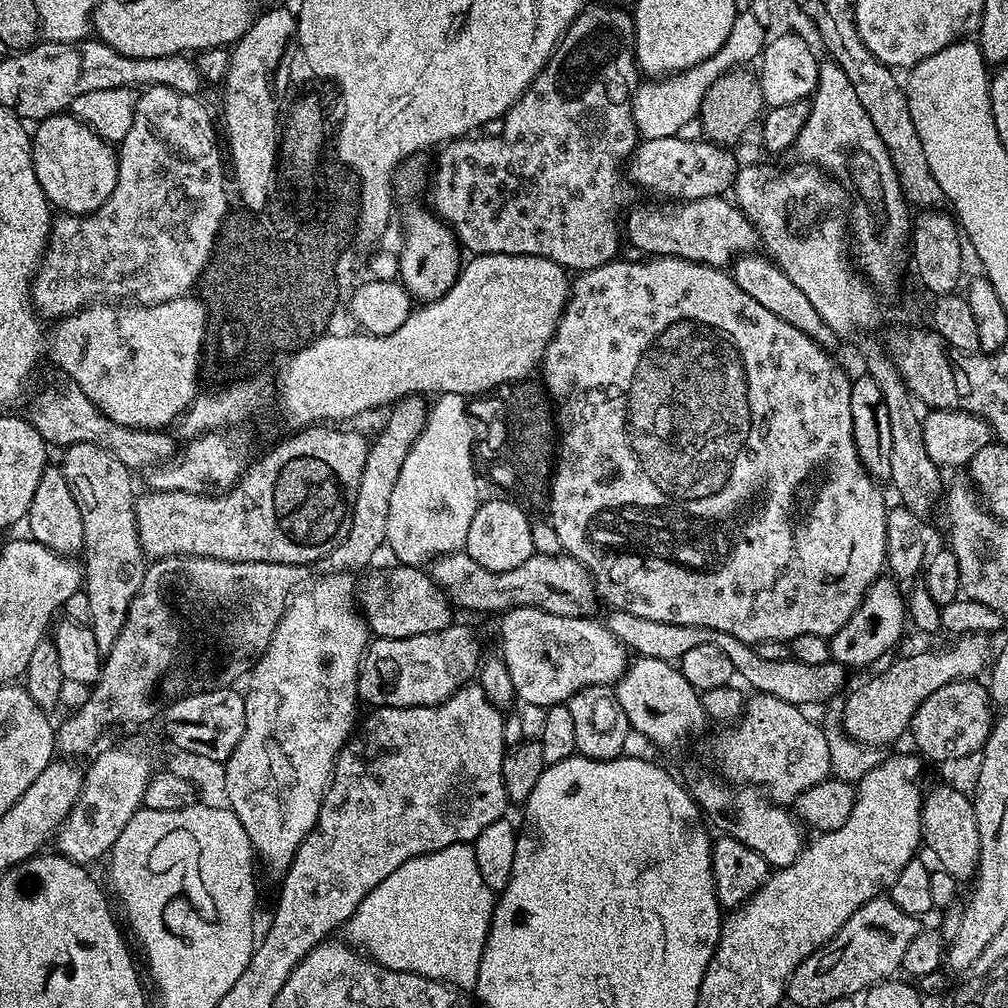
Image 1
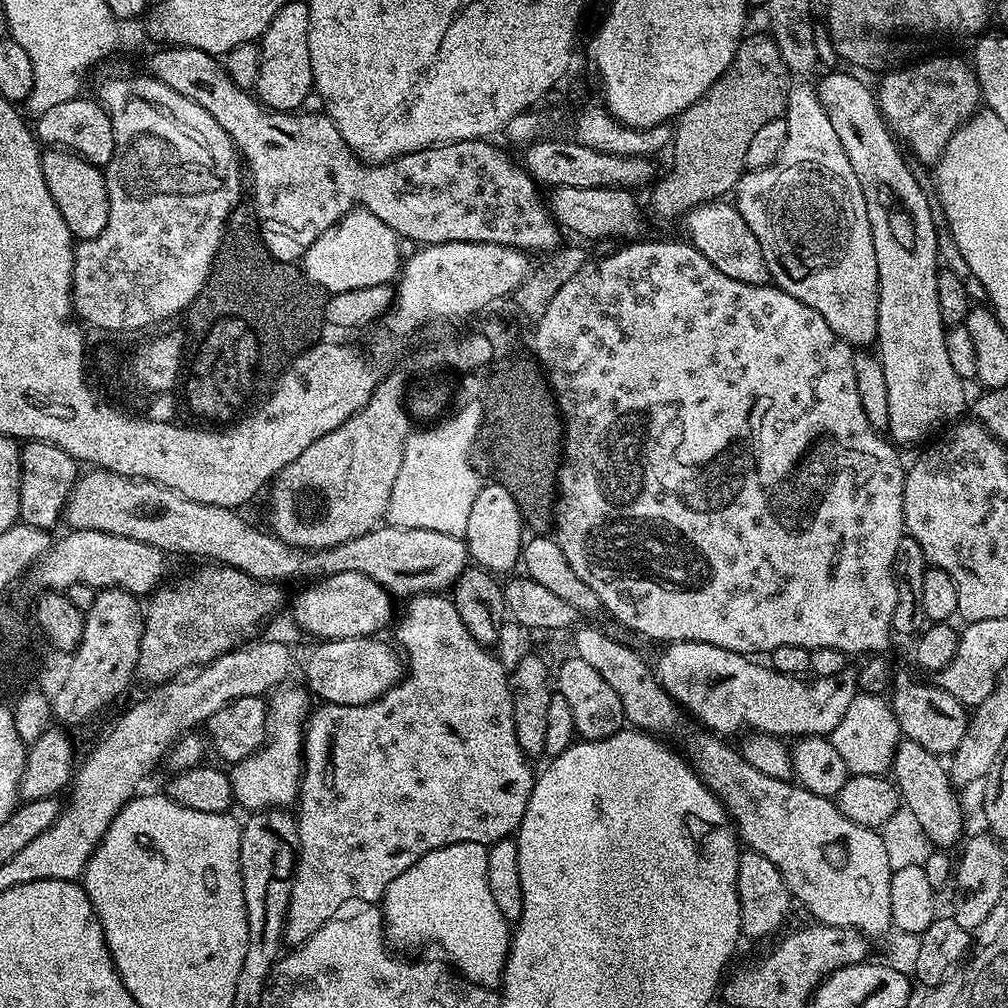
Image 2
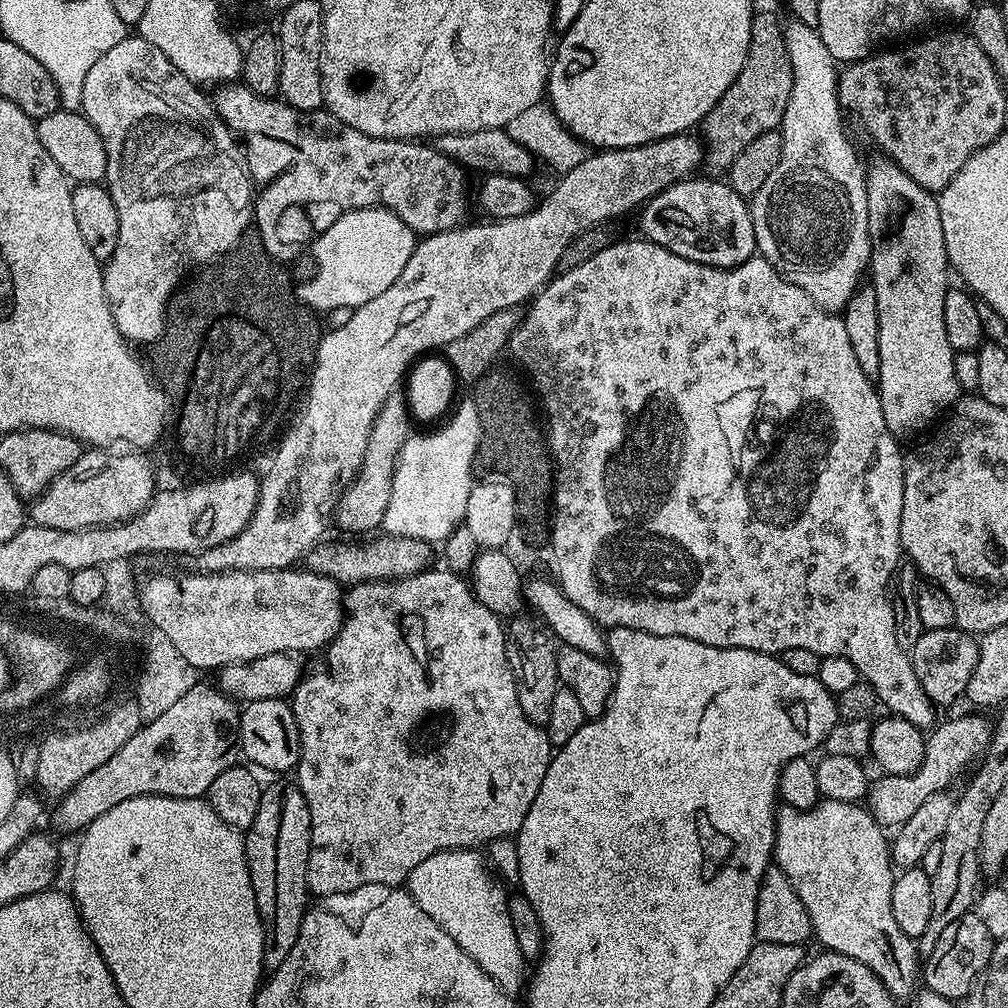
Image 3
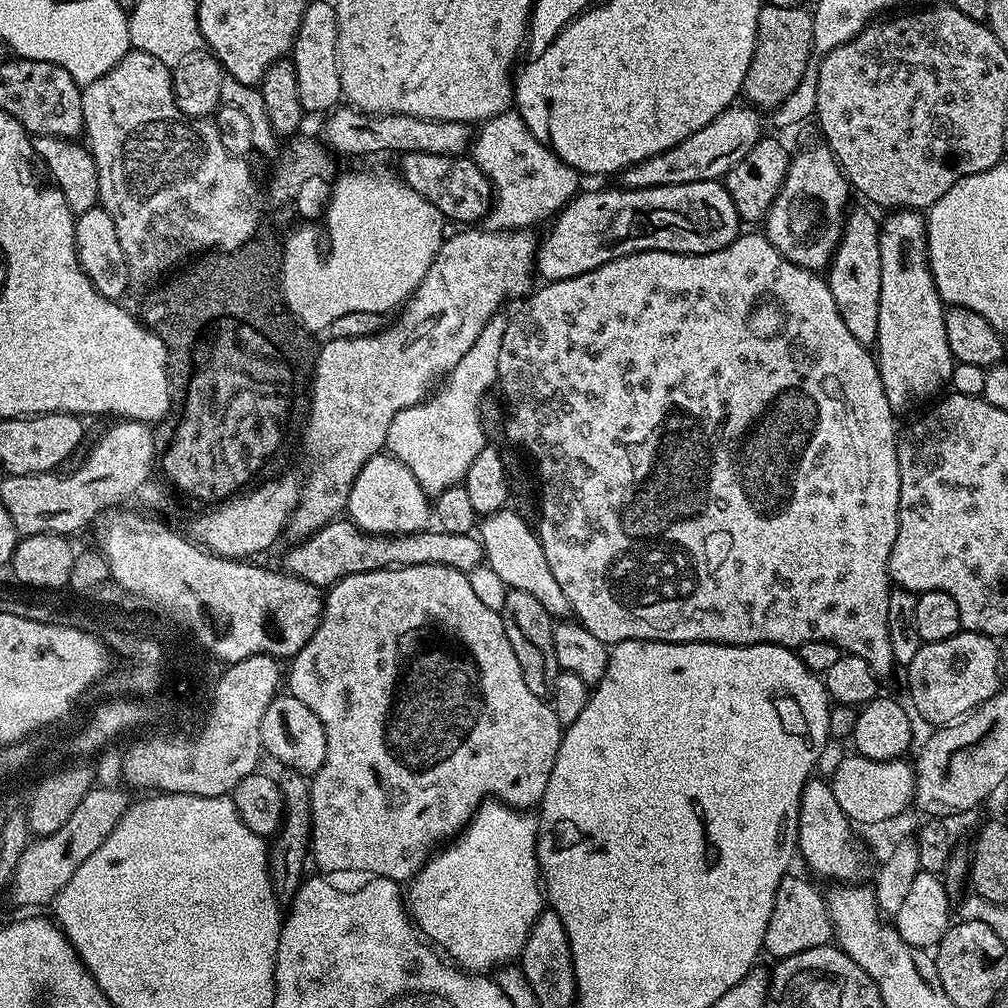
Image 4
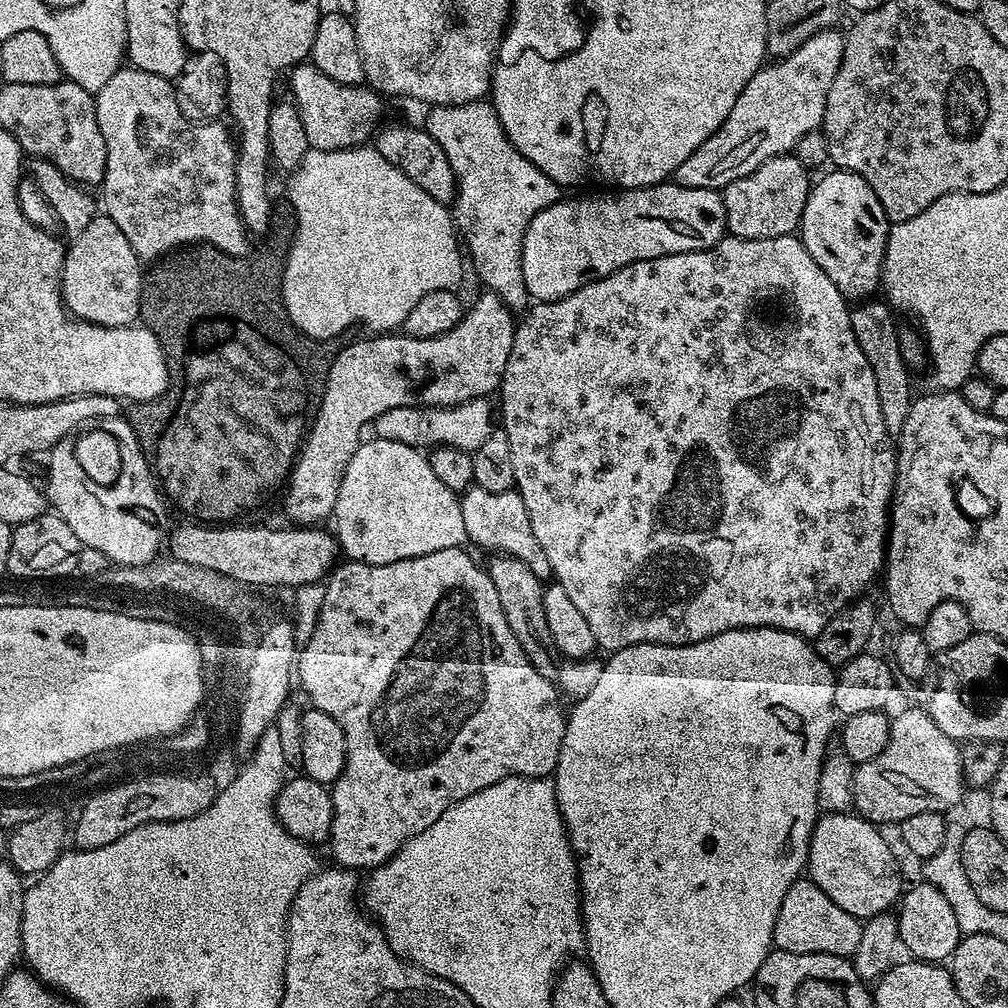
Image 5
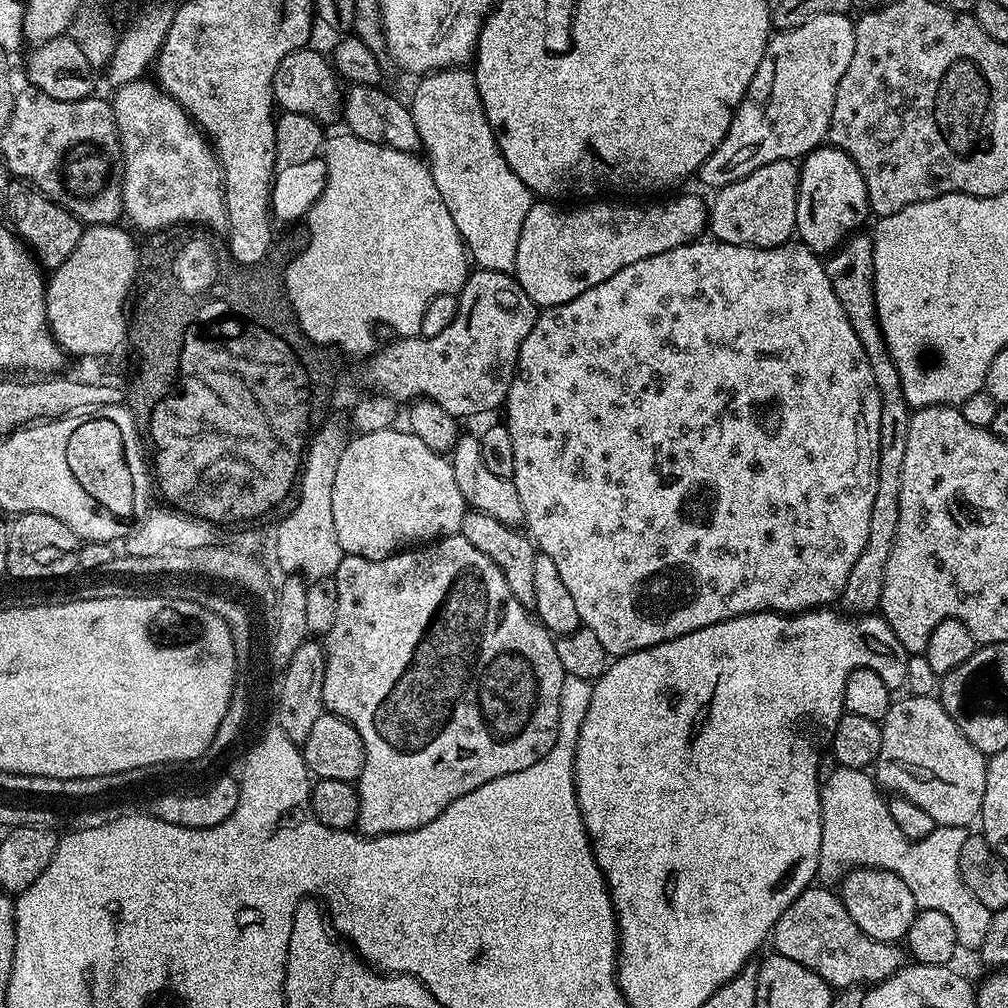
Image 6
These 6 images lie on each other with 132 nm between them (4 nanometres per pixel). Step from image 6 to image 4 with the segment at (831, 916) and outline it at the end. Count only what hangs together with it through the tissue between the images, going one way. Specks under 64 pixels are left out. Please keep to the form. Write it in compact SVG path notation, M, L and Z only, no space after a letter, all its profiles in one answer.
M789 874L778 882L778 894L774 894L774 910L764 939L767 955L783 958L827 945L833 939L832 919L828 913L828 901L823 891L819 892L808 880Z

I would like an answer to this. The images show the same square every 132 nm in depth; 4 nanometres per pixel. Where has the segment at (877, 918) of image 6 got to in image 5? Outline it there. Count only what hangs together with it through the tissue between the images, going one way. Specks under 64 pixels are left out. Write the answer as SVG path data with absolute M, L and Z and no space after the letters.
M855 811L824 812L810 838L807 879L813 880L830 902L838 902L846 914L861 922L895 909L902 895L896 856L880 832L883 831L877 825Z

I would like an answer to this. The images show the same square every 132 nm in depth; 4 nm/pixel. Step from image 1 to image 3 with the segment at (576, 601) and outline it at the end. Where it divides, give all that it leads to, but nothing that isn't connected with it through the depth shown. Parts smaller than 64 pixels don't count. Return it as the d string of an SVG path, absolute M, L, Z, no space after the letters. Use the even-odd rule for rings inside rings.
M108 450L81 451L78 462L67 468L41 496L30 504L30 520L35 526L50 526L54 530L82 530L98 528L102 524L120 524L123 520L131 520L152 500L152 464L147 455L136 450L120 450L124 452L104 452ZM387 534L380 536L366 546L322 540L308 552L306 557L307 569L311 572L320 573L324 577L330 577L336 583L348 586L353 583L412 576L415 573L425 571L431 565L429 562L434 550L424 540Z

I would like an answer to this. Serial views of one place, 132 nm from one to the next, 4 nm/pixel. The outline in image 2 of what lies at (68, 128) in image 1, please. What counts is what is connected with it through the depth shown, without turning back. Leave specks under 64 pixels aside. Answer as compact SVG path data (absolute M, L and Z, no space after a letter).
M48 150L43 153L44 177L62 218L77 241L96 240L106 230L110 218L110 198L105 173L85 156L71 150Z

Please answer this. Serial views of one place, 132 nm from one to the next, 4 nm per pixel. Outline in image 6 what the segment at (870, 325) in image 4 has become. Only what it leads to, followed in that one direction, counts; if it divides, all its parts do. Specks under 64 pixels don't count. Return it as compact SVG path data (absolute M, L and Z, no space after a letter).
M821 146L803 157L799 165L798 210L795 235L810 252L831 254L853 235L870 216L866 182L841 148Z

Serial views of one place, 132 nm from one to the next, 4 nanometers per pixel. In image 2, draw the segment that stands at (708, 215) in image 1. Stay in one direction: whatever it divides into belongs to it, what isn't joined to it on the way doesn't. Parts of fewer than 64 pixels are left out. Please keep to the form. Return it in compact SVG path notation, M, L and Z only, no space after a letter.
M553 188L547 193L546 203L552 219L563 229L569 228L576 235L573 237L588 241L613 236L620 240L616 242L632 242L645 235L644 220L632 196L635 195L627 188Z

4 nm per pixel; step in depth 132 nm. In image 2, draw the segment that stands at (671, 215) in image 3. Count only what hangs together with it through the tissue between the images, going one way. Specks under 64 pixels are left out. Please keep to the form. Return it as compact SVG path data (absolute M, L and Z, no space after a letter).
M723 199L710 200L691 208L683 217L682 223L688 227L687 239L701 252L709 262L726 278L734 278L747 284L769 283L766 258L762 254L762 246L758 246L758 238L754 238L754 230L746 226L746 218L736 209L735 203Z

